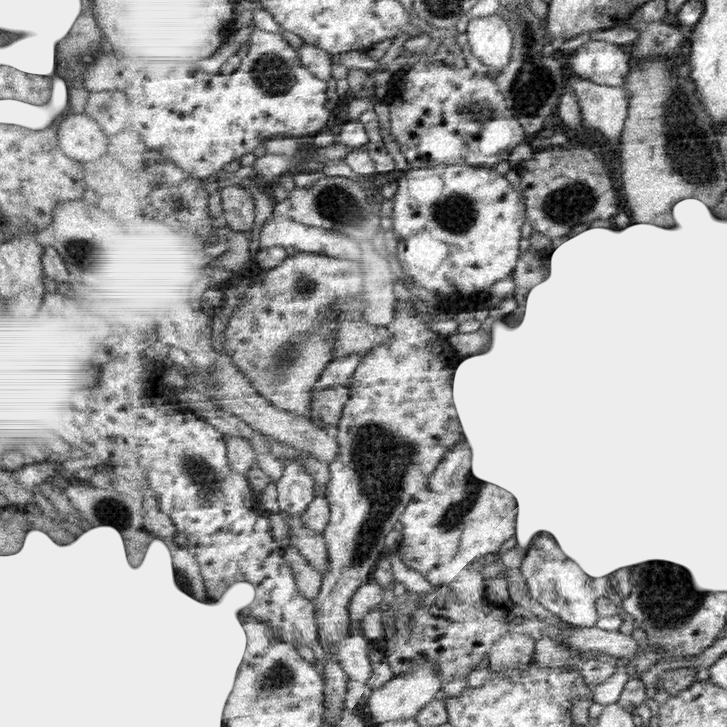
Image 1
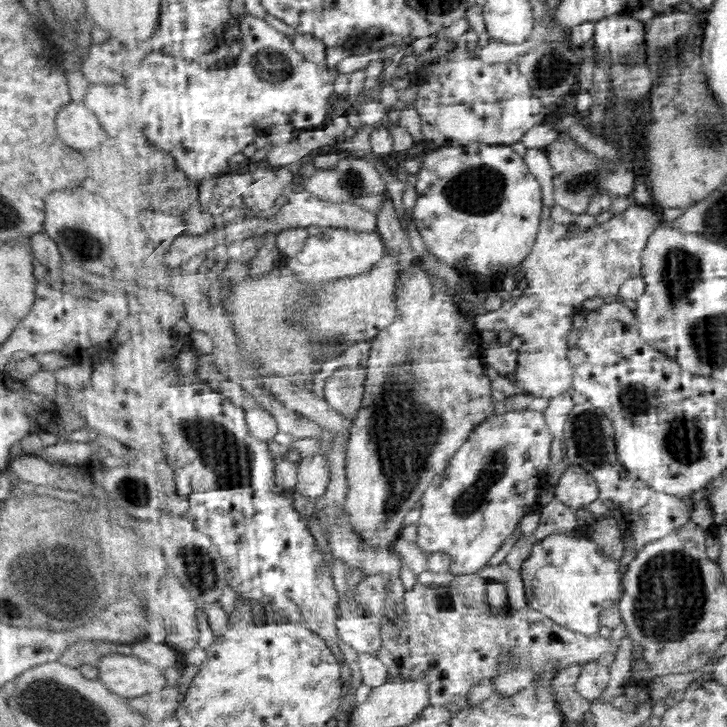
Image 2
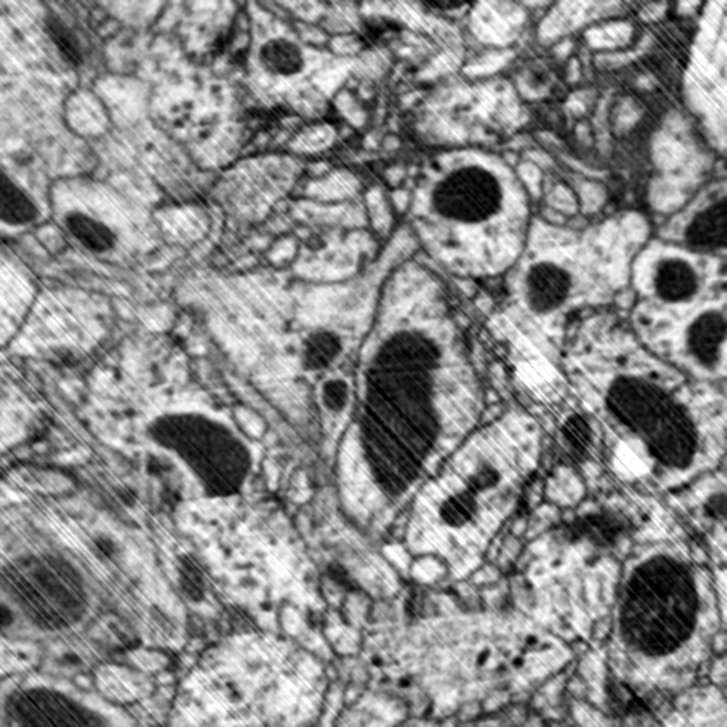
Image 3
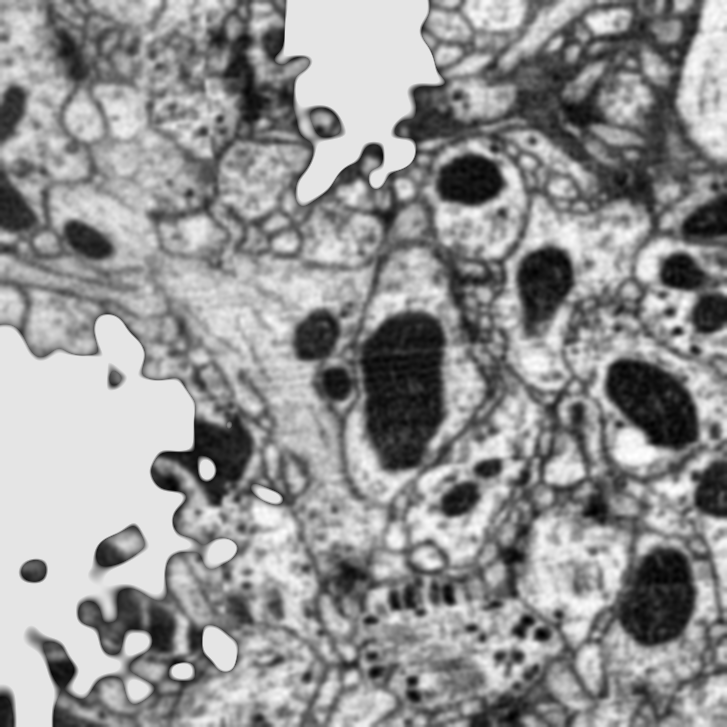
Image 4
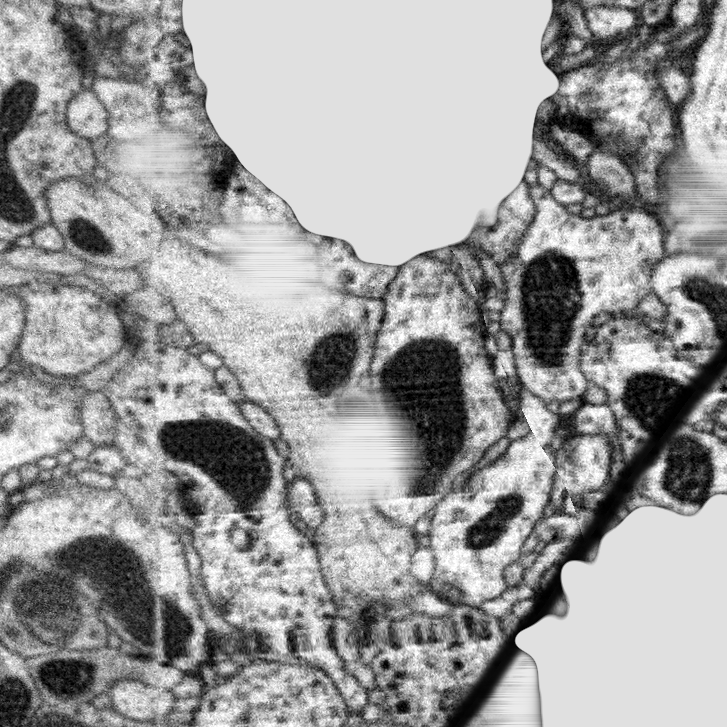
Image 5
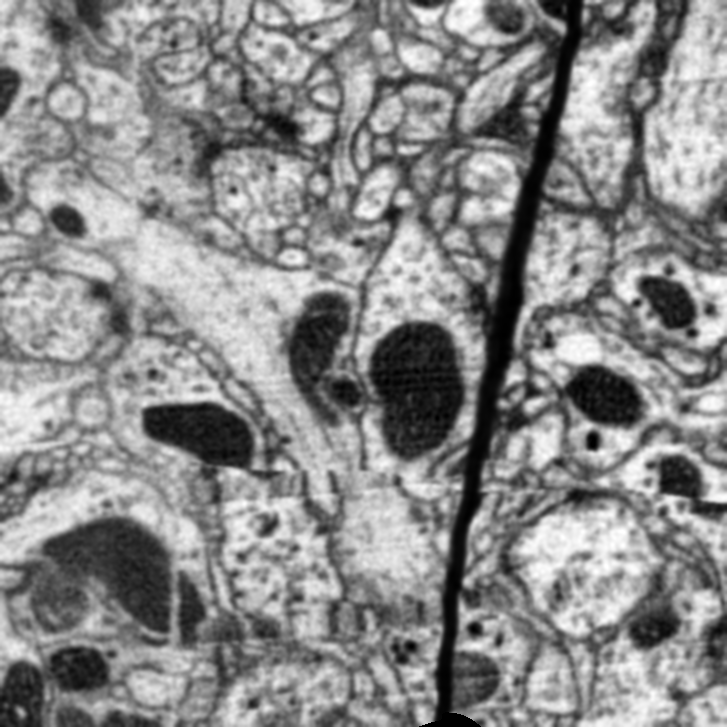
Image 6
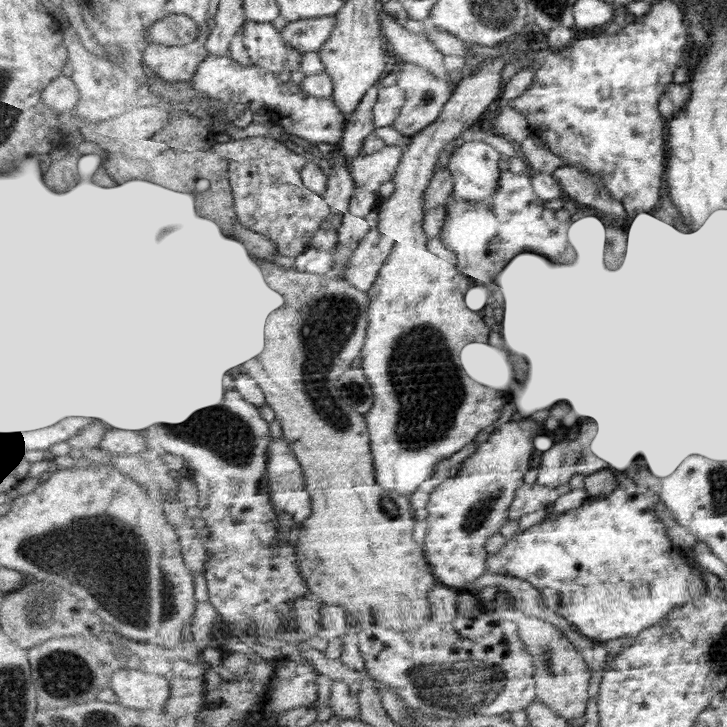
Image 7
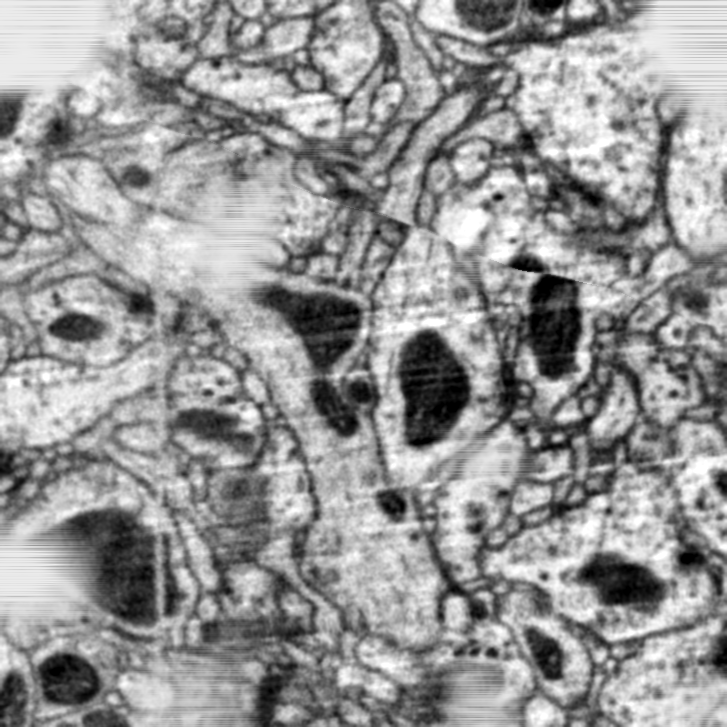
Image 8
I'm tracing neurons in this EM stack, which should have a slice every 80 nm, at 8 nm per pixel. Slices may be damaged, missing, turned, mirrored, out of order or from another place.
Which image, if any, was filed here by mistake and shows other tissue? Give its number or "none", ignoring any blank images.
none

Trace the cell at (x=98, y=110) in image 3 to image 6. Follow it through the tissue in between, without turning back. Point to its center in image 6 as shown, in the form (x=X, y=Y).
(x=65, y=101)

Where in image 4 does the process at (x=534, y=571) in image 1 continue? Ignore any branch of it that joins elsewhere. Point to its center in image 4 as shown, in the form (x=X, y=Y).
(x=578, y=561)

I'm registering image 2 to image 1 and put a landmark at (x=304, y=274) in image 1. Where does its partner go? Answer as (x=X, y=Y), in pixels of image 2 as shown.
(x=324, y=255)

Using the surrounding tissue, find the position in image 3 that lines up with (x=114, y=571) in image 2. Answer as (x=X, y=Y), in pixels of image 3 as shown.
(x=104, y=578)

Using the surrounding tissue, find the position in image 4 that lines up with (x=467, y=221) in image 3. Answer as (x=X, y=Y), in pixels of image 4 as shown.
(x=467, y=210)

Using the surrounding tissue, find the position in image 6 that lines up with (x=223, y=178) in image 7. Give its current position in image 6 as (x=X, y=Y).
(x=204, y=175)

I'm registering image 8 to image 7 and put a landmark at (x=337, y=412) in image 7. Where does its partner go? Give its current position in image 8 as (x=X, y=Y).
(x=342, y=414)

